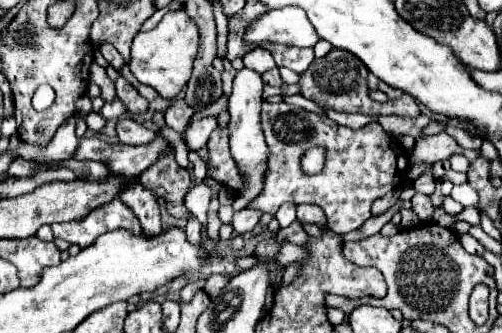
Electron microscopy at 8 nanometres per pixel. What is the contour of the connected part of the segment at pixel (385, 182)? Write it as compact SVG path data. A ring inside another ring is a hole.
M263 102L261 124L271 158L267 164L267 182L263 194L259 194L249 208L275 214L285 202L317 204L325 210L329 228L343 236L357 230L365 220L371 218L371 204L377 198L383 198L389 190L407 180L407 152L399 140L389 134L385 144L385 130L377 122L369 122L361 130L351 130L335 124L325 114L313 114L285 102ZM309 146L325 148L325 166L315 176L307 176L299 166L299 160Z

